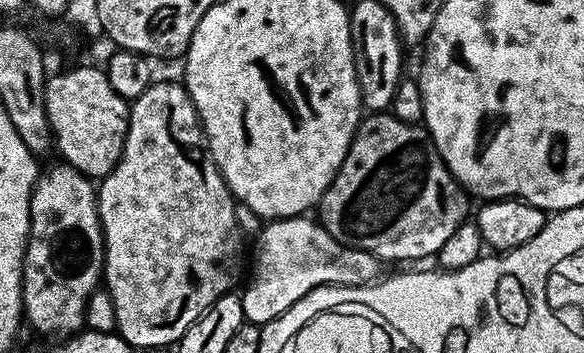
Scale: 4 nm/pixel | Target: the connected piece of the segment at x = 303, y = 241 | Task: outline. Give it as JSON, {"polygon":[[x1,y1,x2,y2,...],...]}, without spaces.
{"polygon":[[307,215,287,216,285,220,274,220,265,223,255,237,255,240,257,240,256,253,252,256,252,277,249,278,244,292,239,293,247,323,261,326,268,324,274,318,278,318,278,314,290,310,290,306,294,306,294,302,298,302,298,298,302,298,302,294,310,294,310,290,314,290,318,286,337,284,338,286,357,288,358,286,374,284,381,279,382,261,374,254,338,242,326,231,323,224,315,219,312,219,313,221,308,219]]}

